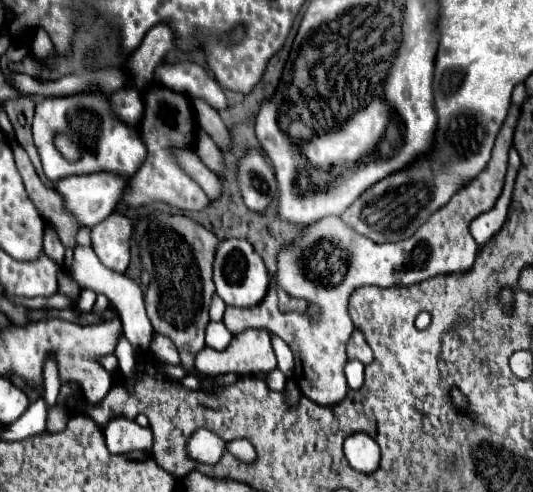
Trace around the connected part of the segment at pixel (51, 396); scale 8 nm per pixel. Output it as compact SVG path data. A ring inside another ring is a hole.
M53 356L47 358L43 378L45 378L45 402L47 402L49 406L55 406L55 404L57 404L57 396L59 396L61 384L59 384L57 364L55 364L55 358L53 358Z

